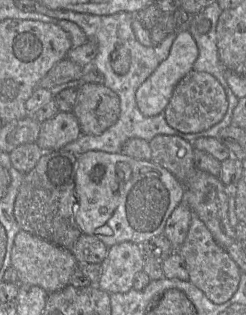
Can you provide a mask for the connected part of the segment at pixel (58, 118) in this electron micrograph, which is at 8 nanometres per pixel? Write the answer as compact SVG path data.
M58 112L40 126L35 142L44 152L62 150L82 134L79 122L73 112Z

